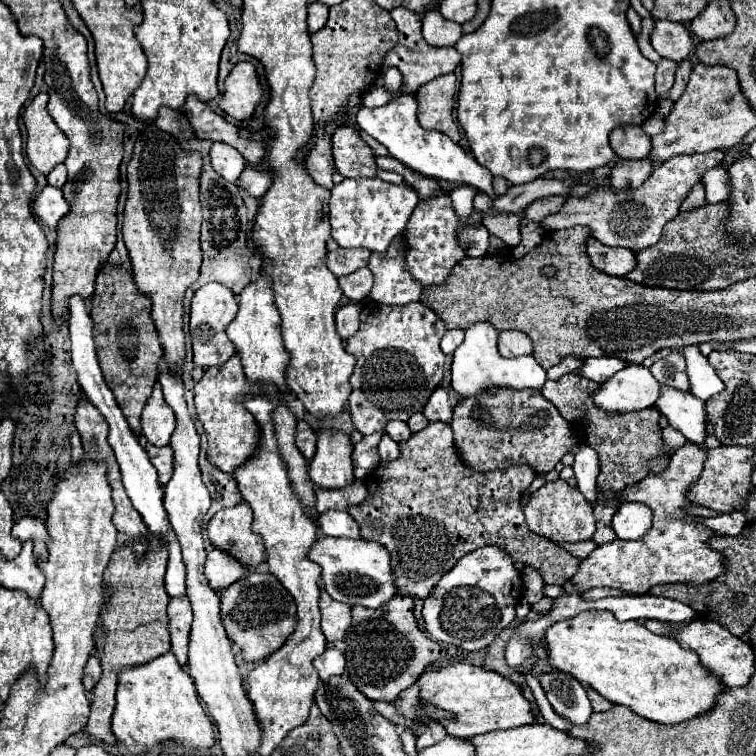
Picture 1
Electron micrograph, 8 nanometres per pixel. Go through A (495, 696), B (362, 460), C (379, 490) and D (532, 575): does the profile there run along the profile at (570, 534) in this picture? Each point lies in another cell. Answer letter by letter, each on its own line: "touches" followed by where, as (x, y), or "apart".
A: apart
B: apart
C: touches (535, 532)
D: apart

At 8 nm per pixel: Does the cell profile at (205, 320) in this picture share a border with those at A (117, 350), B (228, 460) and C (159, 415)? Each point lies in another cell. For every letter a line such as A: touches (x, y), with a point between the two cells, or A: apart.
A: apart
B: touches (220, 364)
C: apart

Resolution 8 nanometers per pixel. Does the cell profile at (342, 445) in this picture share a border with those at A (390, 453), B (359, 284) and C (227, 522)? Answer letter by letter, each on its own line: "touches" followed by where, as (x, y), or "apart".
A: apart
B: apart
C: apart

